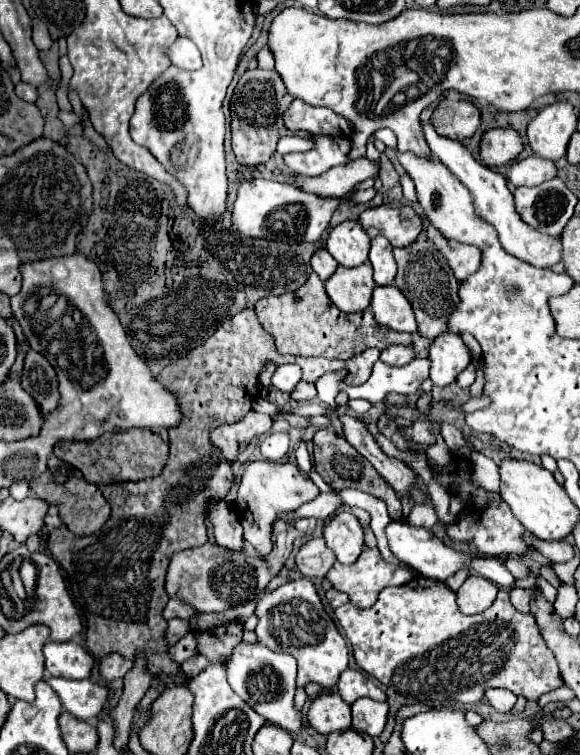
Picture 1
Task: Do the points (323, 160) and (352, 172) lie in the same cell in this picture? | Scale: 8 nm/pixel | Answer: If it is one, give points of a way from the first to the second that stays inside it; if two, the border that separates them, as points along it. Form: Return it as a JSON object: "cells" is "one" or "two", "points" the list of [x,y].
{"cells":"two","points":[[292,175],[311,177],[321,176],[322,174],[324,174],[324,172],[330,170],[330,168],[338,167],[339,165],[346,165],[351,160]]}

